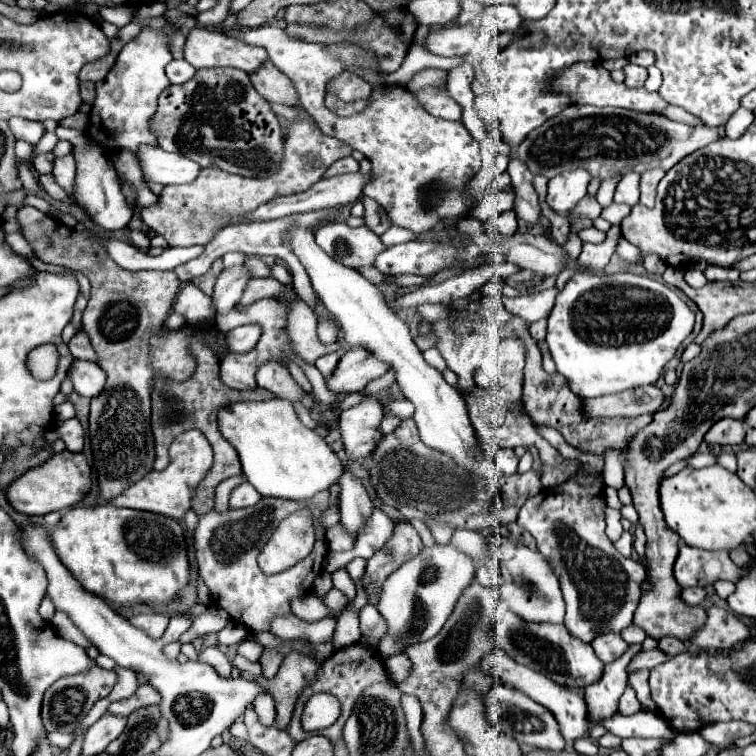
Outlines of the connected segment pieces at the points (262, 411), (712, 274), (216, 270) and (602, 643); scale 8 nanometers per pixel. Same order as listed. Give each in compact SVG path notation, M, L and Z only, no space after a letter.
M287 399L239 401L217 413L221 435L237 449L247 481L263 497L283 497L305 501L315 493L329 489L339 481L343 465L333 449L313 431L307 429Z
M709 267L705 271L705 277L709 281L735 281L739 277L737 269L717 269L717 267Z
M215 259L213 261L213 265L211 265L211 269L205 273L205 275L199 275L199 277L195 277L195 285L203 291L203 293L211 293L213 291L213 285L215 285L215 279L219 277L219 273L221 273L221 269L223 269L223 263L221 263L221 259Z
M609 631L609 633L601 633L599 637L595 637L595 641L591 643L591 647L595 649L595 655L603 663L611 663L611 661L619 659L627 651L629 645L621 639L621 635Z

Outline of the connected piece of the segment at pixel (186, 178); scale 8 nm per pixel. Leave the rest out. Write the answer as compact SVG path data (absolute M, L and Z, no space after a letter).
M141 145L137 157L141 161L141 171L145 181L151 183L161 183L161 185L189 183L201 171L201 167L195 161L179 153L167 153L159 145Z

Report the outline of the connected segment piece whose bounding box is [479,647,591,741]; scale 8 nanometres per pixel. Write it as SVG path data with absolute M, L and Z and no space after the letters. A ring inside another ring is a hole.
M495 647L487 657L483 657L479 661L479 669L483 669L485 673L491 673L499 679L503 679L507 685L523 691L525 695L529 695L533 701L537 701L539 705L547 707L553 715L555 715L555 721L563 733L563 739L565 741L575 741L579 737L585 737L587 735L587 729L591 727L591 723L587 721L587 705L583 701L583 697L551 679L547 679L545 675L541 673L535 673L533 669L525 667L525 665L519 665L517 661L511 661L511 657L507 657L507 653L501 653L499 647Z

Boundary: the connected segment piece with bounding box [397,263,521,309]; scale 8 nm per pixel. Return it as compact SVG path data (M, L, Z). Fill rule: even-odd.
M501 263L501 265L477 265L473 269L467 269L467 273L457 273L455 277L449 277L447 281L419 287L413 293L407 293L397 299L399 309L405 307L417 307L421 303L449 303L457 299L465 299L471 293L479 291L487 281L499 279L505 281L513 273L517 273L521 267L515 263Z

